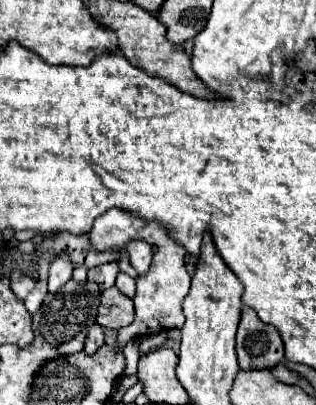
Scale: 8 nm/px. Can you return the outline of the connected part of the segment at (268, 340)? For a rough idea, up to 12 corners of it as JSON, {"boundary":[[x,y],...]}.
{"boundary":[[251,307],[237,329],[245,371],[271,369],[285,357],[279,331]]}

